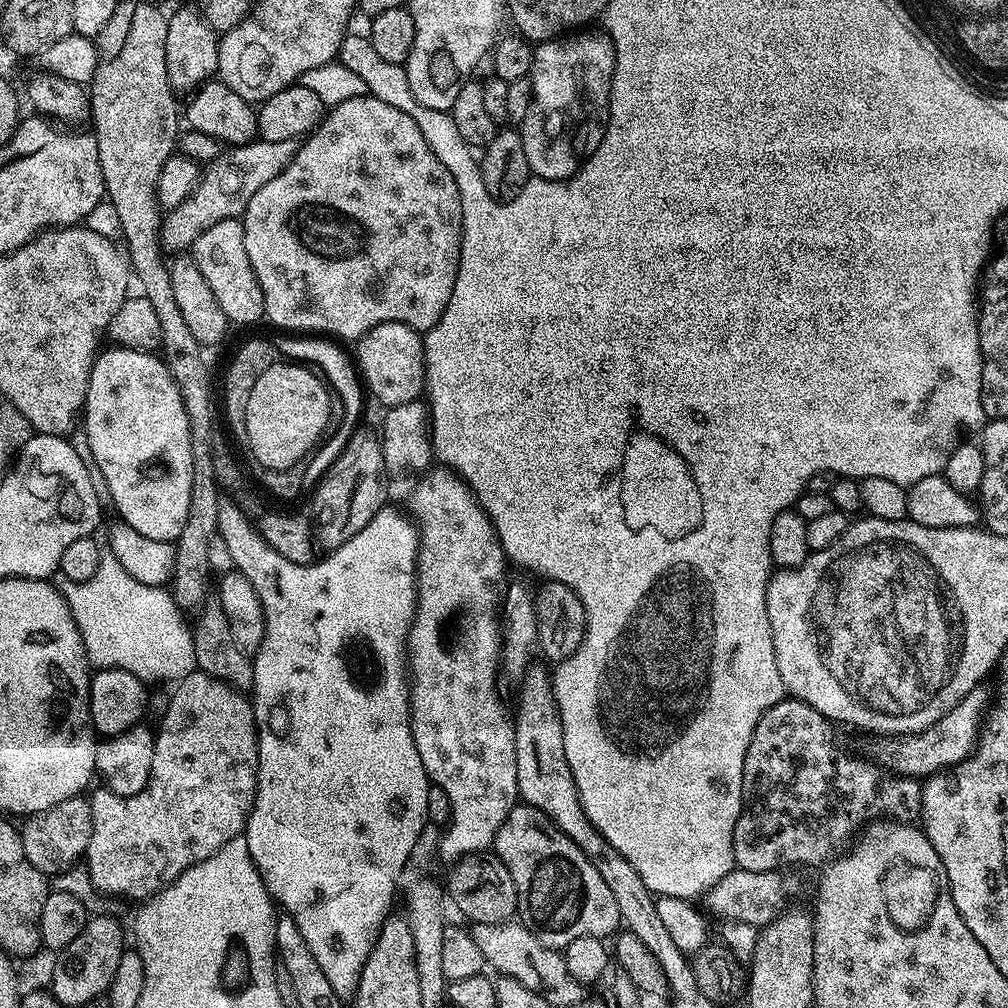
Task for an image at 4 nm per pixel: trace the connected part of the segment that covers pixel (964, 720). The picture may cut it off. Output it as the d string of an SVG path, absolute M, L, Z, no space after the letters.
M983 687L970 690L954 710L950 710L934 726L921 732L901 735L899 738L876 738L872 744L872 752L876 755L875 763L880 766L889 764L891 771L898 776L927 778L955 769L971 757L978 744L980 732L980 715L984 712L984 703L988 696Z

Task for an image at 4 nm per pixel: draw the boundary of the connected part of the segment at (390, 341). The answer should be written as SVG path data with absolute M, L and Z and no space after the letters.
M386 322L369 330L355 341L354 363L362 377L365 389L384 406L394 408L414 402L425 395L424 342L421 333L398 322Z

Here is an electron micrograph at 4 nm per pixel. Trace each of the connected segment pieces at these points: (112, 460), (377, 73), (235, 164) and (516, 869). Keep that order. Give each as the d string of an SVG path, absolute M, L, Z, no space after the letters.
M109 347L109 352L101 351L92 362L92 373L88 383L88 393L84 399L82 431L88 435L90 451L94 453L94 462L98 462L98 470L102 470L102 478L106 478L106 486L110 486L112 504L120 511L119 519L125 524L134 526L138 534L146 534L146 538L174 542L182 534L182 526L186 526L186 518L190 514L190 482L194 482L194 462L190 458L190 422L186 418L186 406L182 402L182 394L170 378L170 370L164 365L159 355L142 352L138 348Z
M364 34L345 36L344 41L340 44L338 60L346 68L354 70L358 77L366 82L371 95L382 98L382 102L390 102L390 106L398 106L398 110L410 114L410 118L414 118L414 122L418 122L418 130L422 130L422 138L426 138L430 150L434 150L434 154L438 154L438 162L442 162L442 166L446 166L446 170L450 170L450 174L458 186L459 195L464 193L464 184L468 180L479 178L480 165L477 157L471 156L473 153L466 147L462 134L458 134L458 126L454 126L451 115L448 112L430 110L430 106L422 106L422 102L418 102L418 98L414 98L408 81L408 69L405 65L386 62L386 58L381 58L374 51L374 46Z
M259 138L250 144L238 144L221 151L199 173L192 192L177 208L171 209L162 220L162 248L165 253L180 254L191 249L196 239L214 222L243 217L246 206L270 178L278 178L278 174L294 158L297 141L266 142Z
M520 802L510 810L510 814L506 814L506 822L502 822L496 835L494 855L503 862L506 870L510 870L510 878L514 878L516 916L519 923L524 924L526 930L530 930L530 934L534 934L534 938L542 942L542 946L563 950L570 942L574 942L574 938L587 936L608 938L608 935L611 937L621 927L618 902L614 902L610 886L602 882L602 874L594 870L586 854L578 850L574 841L561 828L557 828L550 817L543 816L538 809Z

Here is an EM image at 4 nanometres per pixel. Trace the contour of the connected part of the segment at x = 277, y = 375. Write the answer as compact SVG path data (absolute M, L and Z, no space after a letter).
M300 362L271 364L262 378L254 382L254 390L250 390L242 433L259 467L286 470L303 461L329 431L328 415L332 412L332 404L334 408L327 383L311 367Z

